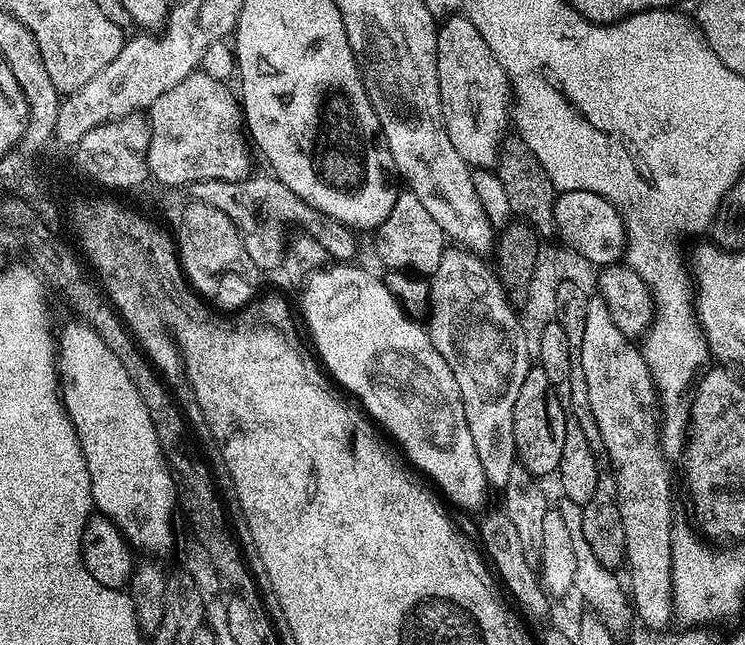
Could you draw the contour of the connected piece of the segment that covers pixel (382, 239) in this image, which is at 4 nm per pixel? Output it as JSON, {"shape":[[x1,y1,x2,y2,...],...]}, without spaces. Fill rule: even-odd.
{"shape":[[404,190,397,195,394,210,375,229,376,256,388,270,407,270,430,278,438,270,446,251,446,237,442,226,430,218,430,213,413,192]]}

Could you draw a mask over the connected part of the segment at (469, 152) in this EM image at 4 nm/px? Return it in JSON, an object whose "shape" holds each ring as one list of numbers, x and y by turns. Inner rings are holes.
{"shape":[[448,14,436,30,436,78,442,118,450,142,473,170,497,167,514,112,512,84,498,58,465,16]]}

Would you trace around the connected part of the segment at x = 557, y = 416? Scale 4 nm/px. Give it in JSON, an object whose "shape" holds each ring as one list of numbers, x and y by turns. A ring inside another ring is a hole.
{"shape":[[539,366,529,367,529,382,518,390,518,402,514,402,514,442,518,463,526,466,530,474,537,478,545,478,559,469,562,462,562,446,566,443,566,422,569,417,566,409,558,402,551,383,544,382,549,379,546,370],[541,380,544,384,535,384]]}

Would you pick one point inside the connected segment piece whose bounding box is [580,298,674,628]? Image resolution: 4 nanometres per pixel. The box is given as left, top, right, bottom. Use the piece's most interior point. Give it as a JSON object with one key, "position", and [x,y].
{"position":[626,405]}

